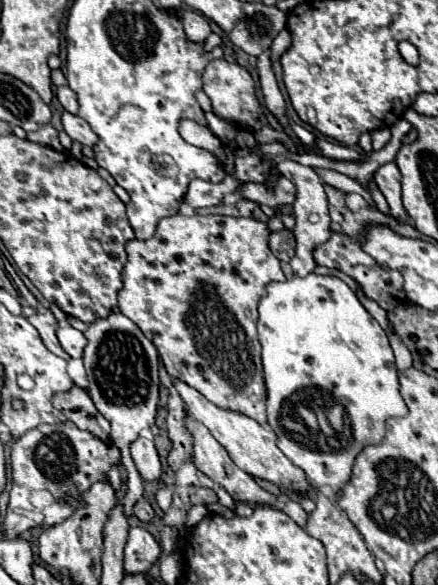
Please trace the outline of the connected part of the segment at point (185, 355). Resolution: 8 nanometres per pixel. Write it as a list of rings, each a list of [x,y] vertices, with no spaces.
[[[187,204],[181,205],[180,213],[163,218],[153,238],[131,240],[125,246],[129,260],[123,268],[119,310],[155,344],[171,378],[181,378],[181,382],[199,390],[215,406],[237,410],[267,426],[261,344],[257,340],[257,302],[267,294],[267,284],[285,280],[281,262],[267,248],[269,228],[255,218],[199,216]]]

